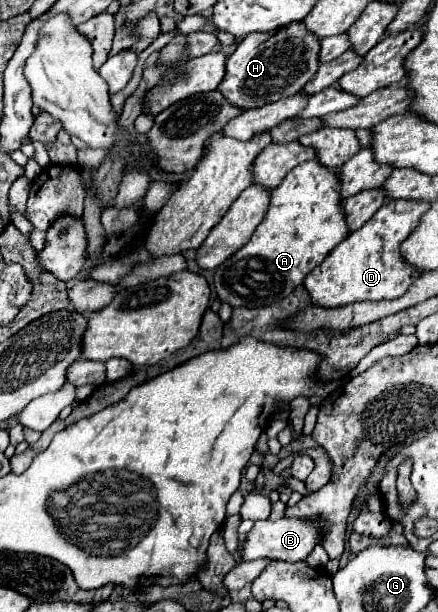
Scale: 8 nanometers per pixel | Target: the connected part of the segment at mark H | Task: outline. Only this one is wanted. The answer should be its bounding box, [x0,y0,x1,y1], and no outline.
[219,23,319,109]

